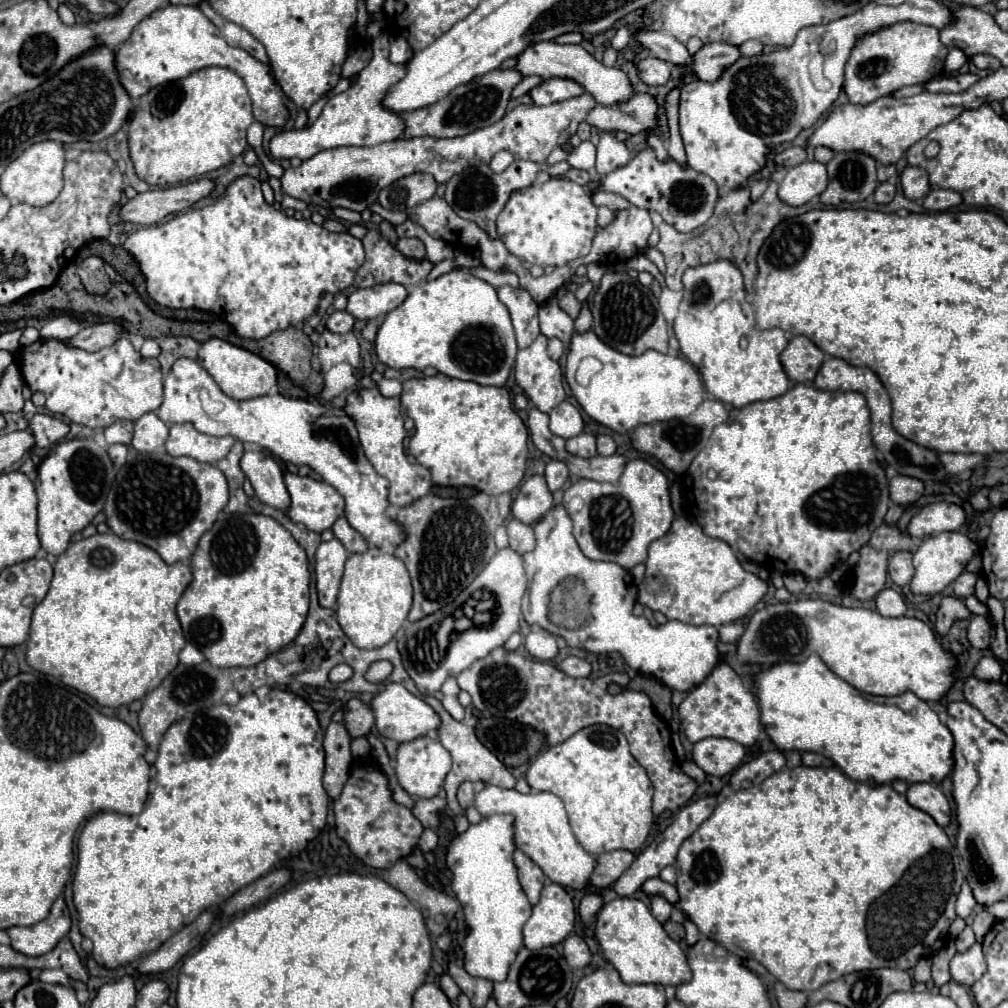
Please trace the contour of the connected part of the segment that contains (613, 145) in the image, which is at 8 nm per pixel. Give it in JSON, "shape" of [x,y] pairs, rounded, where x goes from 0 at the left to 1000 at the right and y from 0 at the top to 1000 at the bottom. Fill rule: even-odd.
{"shape":[[[607,132],[597,134],[593,142],[593,156],[591,156],[591,172],[595,176],[601,176],[607,170],[623,164],[625,158],[627,154],[617,140],[613,140]]]}

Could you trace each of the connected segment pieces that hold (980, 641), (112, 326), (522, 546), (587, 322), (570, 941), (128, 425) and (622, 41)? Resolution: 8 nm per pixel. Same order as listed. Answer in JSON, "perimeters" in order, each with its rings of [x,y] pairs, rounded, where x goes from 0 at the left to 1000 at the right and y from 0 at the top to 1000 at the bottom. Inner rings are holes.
{"perimeters":[[[[966,610],[960,620],[960,636],[968,644],[978,644],[982,640],[982,618],[974,610]]],[[[89,320],[75,334],[67,336],[65,342],[83,346],[83,348],[97,348],[101,344],[111,342],[115,338],[115,334],[121,330],[123,330],[123,326],[115,320]]],[[[506,515],[502,519],[502,527],[506,533],[506,543],[512,545],[512,549],[522,549],[530,545],[530,525],[528,521],[522,521],[514,515]]],[[[583,299],[577,301],[577,307],[575,307],[575,313],[571,314],[571,328],[581,328],[585,326],[587,322],[587,311],[583,311]]],[[[565,928],[562,934],[560,934],[560,949],[563,953],[565,959],[569,961],[575,961],[575,959],[581,959],[587,951],[587,945],[583,941],[583,938],[579,936],[577,930],[573,928]]],[[[121,416],[121,418],[111,420],[109,424],[103,426],[103,436],[105,436],[107,441],[111,441],[111,439],[127,441],[129,436],[131,436],[131,418]]],[[[613,27],[613,31],[611,31],[611,35],[609,35],[609,39],[607,39],[605,45],[607,45],[611,51],[615,51],[615,49],[619,49],[619,47],[625,43],[625,37],[627,37],[627,31],[625,31],[625,29]]]]}

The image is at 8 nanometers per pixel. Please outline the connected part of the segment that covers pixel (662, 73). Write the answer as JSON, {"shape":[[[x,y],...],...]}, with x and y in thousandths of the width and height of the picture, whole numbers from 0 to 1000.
{"shape":[[[641,57],[633,63],[633,76],[641,84],[659,84],[665,76],[665,66],[653,57]]]}

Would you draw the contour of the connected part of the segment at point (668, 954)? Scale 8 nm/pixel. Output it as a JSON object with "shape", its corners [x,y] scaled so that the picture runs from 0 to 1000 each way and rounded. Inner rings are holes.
{"shape":[[[611,890],[601,896],[591,910],[591,932],[599,943],[599,949],[611,959],[619,975],[653,975],[653,977],[677,977],[687,971],[683,951],[675,936],[663,930],[657,918],[647,910],[643,900],[633,892]]]}

